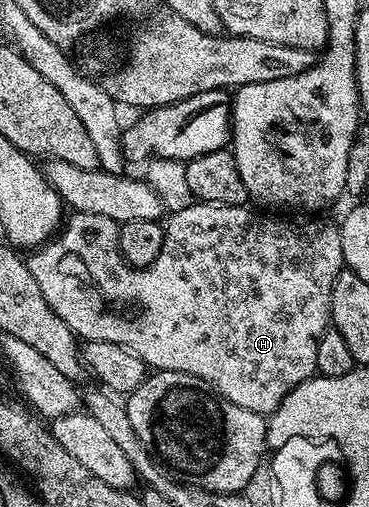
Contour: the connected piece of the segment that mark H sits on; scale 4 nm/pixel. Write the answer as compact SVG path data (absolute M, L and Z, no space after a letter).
M194 202L190 206L186 206L186 210L178 210L171 213L167 217L166 227L164 229L164 241L162 242L162 250L158 254L158 258L154 258L154 262L150 262L144 268L133 268L131 264L124 262L124 256L120 252L118 246L118 234L120 229L114 221L106 218L103 214L86 214L85 212L72 212L71 215L63 221L58 234L52 236L47 243L43 243L31 253L32 257L27 257L26 263L30 274L34 274L34 282L38 282L38 290L42 290L42 298L46 298L48 308L54 310L54 314L58 314L58 318L62 318L62 322L66 322L66 326L70 326L70 330L81 341L87 342L90 340L101 340L102 342L114 342L121 344L126 350L130 350L134 354L138 354L138 358L142 358L142 362L149 369L159 370L162 372L181 372L182 374L190 374L194 378L198 378L211 391L215 392L222 400L234 402L234 406L242 406L242 410L254 410L261 414L271 414L286 398L286 394L290 394L290 390L294 390L302 382L312 379L316 372L316 359L318 358L318 342L322 338L322 334L327 332L332 319L332 291L334 290L334 282L338 278L338 274L345 271L346 265L344 262L344 234L339 223L331 224L328 220L316 220L320 218L292 218L296 220L279 220L279 215L268 214L272 216L259 216L256 212L251 212L248 206L238 204L206 204L203 202Z

